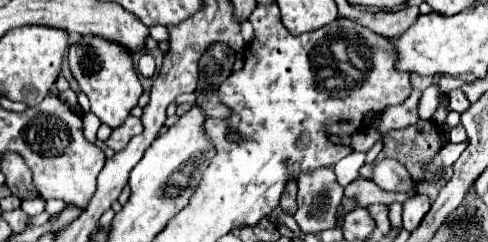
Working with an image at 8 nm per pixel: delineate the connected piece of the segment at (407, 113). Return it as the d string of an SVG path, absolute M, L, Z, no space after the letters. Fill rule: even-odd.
M413 90L403 104L385 108L385 110L383 110L383 116L381 116L381 122L379 122L377 128L385 134L385 132L389 132L389 130L405 128L405 126L415 124L415 122L419 120L419 118L417 118L417 102L419 102L419 96L421 96L421 92Z

